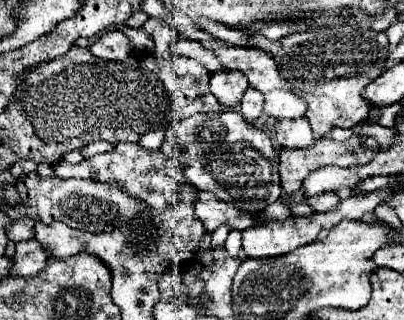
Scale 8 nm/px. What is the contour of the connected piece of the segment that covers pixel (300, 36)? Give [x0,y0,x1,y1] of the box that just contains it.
[248,24,388,138]

